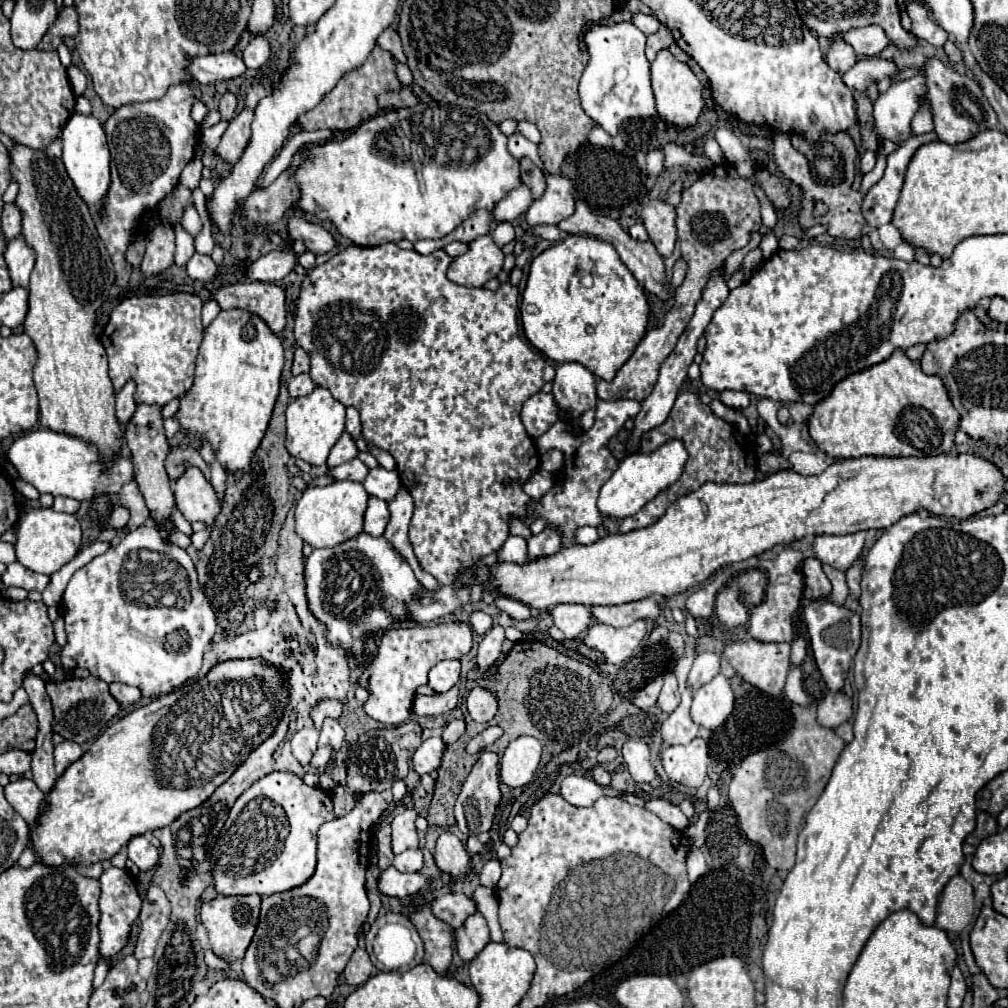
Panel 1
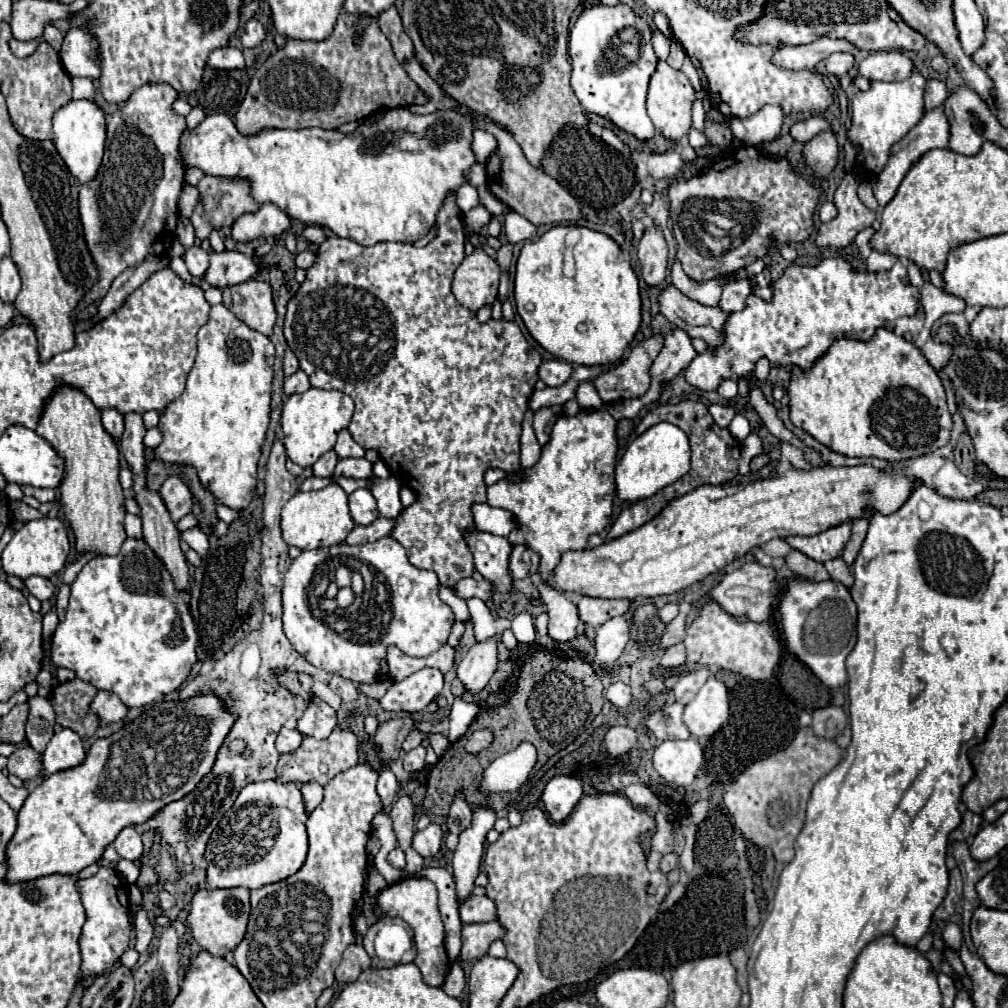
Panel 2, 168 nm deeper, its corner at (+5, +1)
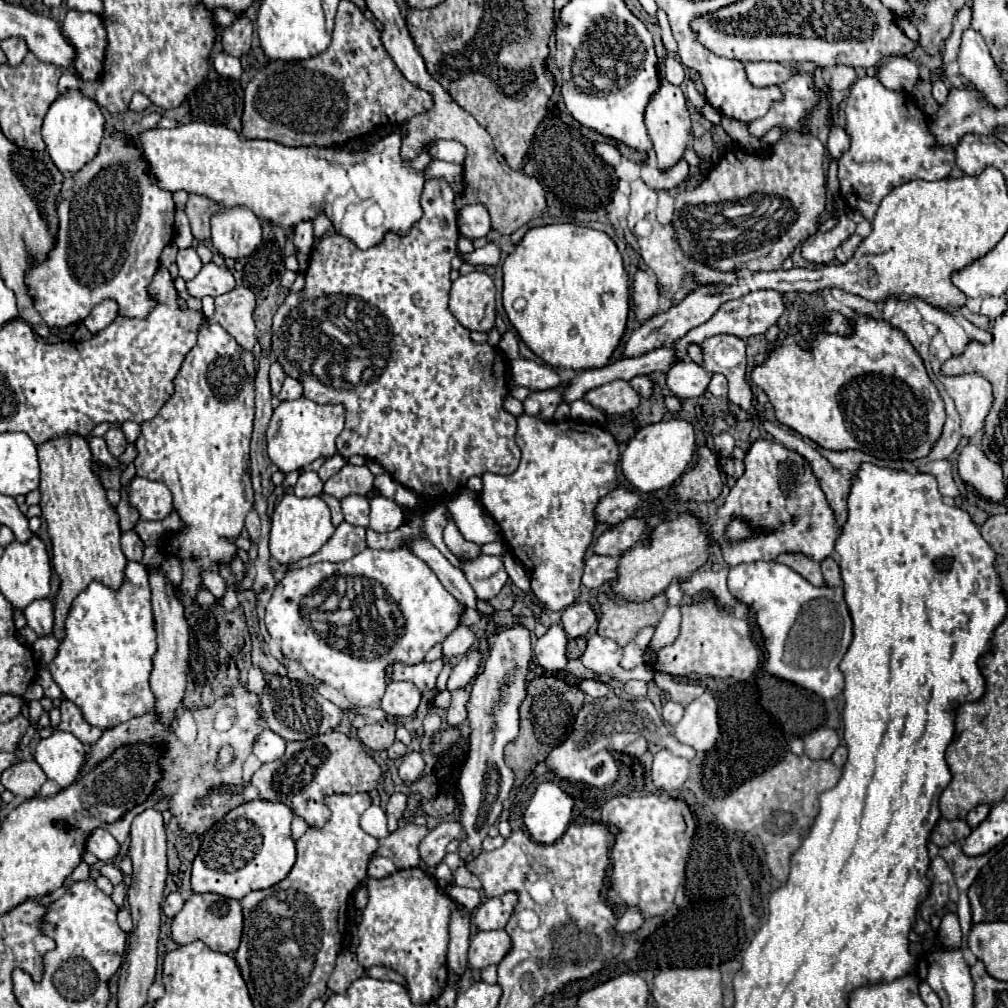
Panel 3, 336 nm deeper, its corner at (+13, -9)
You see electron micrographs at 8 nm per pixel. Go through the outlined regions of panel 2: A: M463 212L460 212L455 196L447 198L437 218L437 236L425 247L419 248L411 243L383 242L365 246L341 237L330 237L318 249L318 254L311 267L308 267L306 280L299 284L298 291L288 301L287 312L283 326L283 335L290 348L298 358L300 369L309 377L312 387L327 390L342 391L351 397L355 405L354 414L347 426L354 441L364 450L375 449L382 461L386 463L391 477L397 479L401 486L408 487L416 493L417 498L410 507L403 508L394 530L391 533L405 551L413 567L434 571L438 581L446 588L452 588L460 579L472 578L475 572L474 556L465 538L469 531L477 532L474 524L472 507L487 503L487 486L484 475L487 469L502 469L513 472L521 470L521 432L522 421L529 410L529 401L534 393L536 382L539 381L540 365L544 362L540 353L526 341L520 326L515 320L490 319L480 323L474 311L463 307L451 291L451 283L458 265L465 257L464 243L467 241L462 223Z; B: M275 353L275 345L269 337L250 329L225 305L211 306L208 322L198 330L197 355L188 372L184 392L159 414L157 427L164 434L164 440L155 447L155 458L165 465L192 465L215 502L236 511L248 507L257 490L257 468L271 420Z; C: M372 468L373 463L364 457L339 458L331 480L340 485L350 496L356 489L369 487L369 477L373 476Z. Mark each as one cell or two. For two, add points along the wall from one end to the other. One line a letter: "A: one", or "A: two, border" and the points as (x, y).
A: one
B: one
C: two, border (333, 476), (341, 475), (368, 480)

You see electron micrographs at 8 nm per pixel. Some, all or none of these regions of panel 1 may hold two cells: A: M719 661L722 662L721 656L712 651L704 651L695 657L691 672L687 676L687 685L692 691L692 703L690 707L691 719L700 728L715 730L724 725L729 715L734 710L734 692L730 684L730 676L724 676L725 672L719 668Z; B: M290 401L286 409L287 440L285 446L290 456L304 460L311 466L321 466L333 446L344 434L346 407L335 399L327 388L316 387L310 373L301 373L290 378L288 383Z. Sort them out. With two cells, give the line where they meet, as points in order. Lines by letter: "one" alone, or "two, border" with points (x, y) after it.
A: two, border (721, 672), (707, 683), (693, 692)
B: two, border (315, 386), (307, 395), (290, 399)

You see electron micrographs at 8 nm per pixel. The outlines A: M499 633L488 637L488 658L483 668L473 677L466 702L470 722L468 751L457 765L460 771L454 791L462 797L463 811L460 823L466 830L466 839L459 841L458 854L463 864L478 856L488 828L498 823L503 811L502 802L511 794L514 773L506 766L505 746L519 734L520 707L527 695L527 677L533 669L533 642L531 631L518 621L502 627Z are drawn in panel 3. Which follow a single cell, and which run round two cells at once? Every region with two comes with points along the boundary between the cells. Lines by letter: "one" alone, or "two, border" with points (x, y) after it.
A: one

